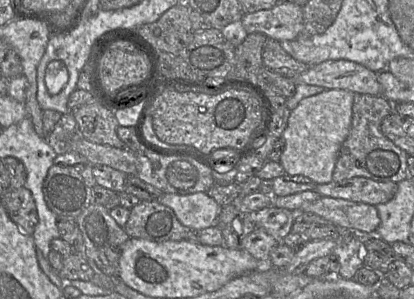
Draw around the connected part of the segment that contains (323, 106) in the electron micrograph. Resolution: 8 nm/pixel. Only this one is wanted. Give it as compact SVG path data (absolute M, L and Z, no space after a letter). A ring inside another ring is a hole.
M325 89L303 98L290 112L282 138L284 149L280 163L285 173L302 175L316 184L331 182L341 146L347 138L352 122L354 93L346 89Z

